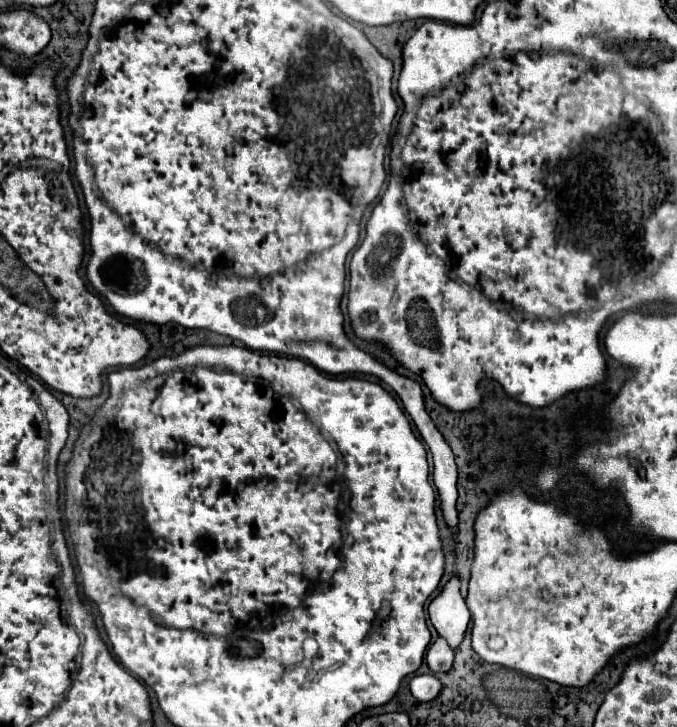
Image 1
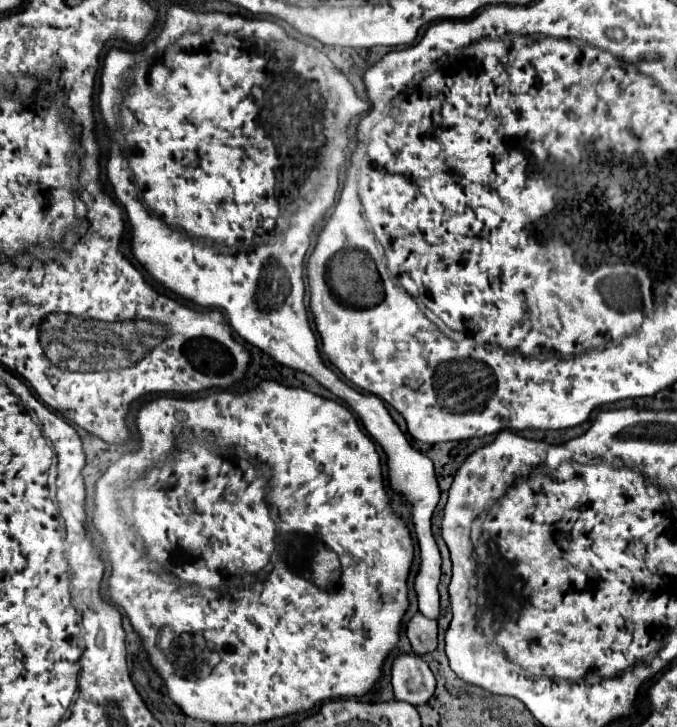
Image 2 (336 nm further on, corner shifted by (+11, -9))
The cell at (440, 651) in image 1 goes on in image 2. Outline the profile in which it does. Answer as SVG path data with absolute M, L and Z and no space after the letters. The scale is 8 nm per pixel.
M416 613L408 627L406 627L406 635L412 643L412 649L416 655L426 655L432 653L438 645L438 627L436 621L426 619L422 613Z

